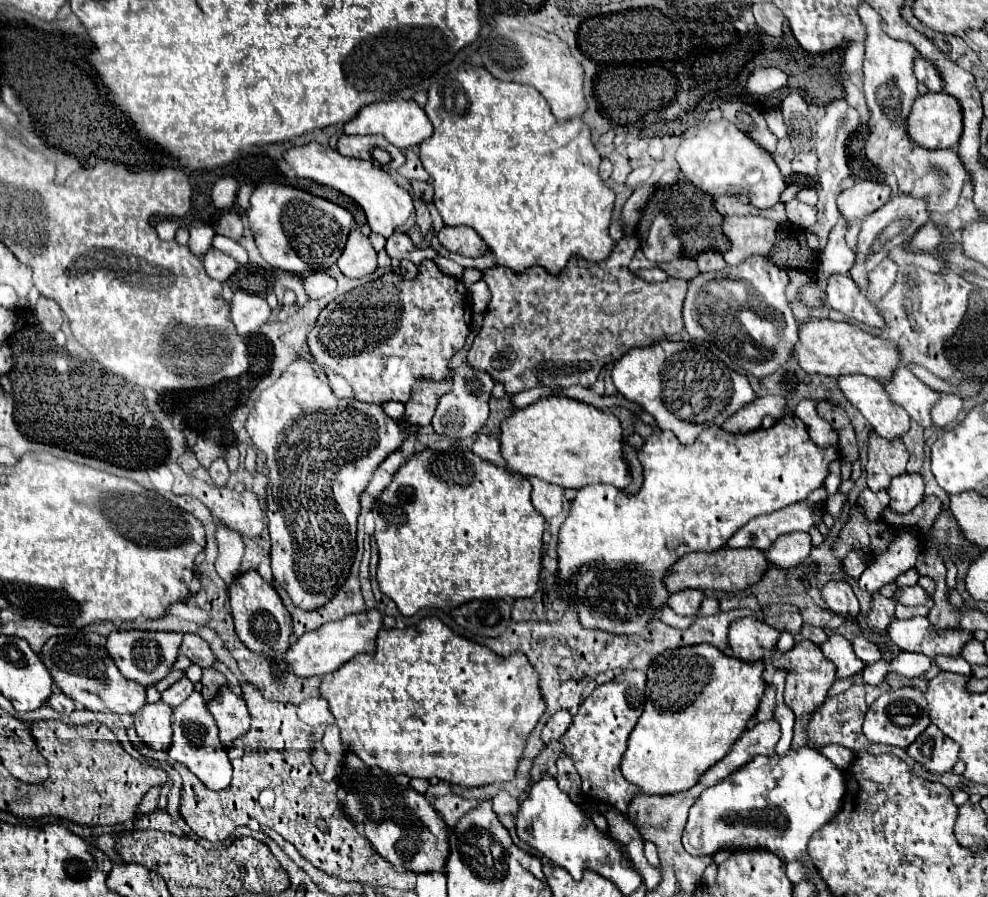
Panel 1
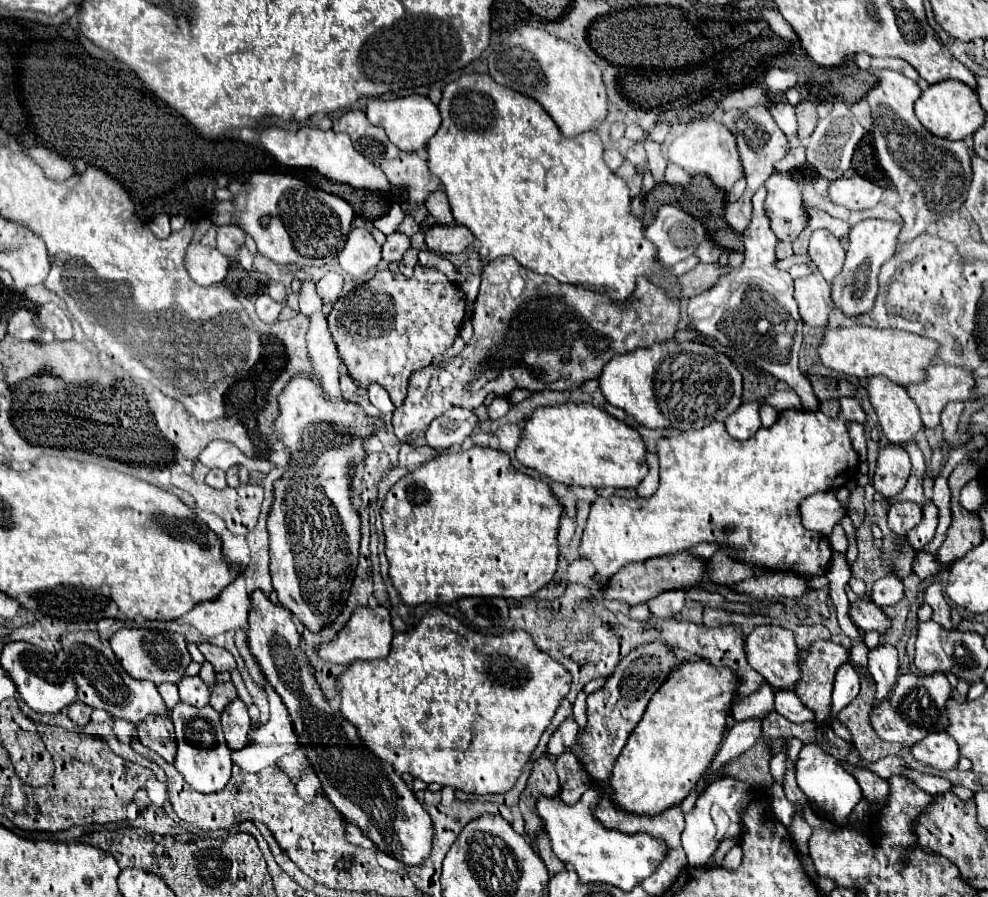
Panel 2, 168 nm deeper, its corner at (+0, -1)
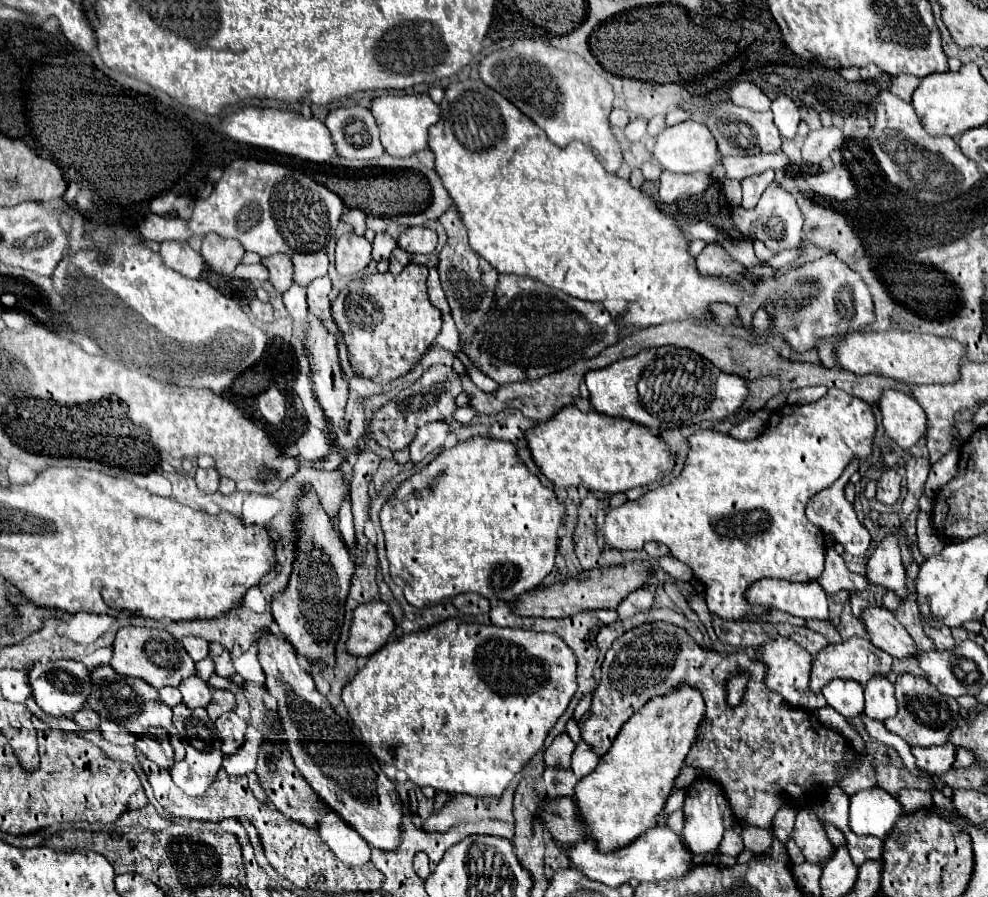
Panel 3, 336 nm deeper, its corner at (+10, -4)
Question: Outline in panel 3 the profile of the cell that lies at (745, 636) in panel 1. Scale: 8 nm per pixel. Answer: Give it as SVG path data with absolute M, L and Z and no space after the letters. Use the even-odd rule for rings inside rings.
M787 638L771 640L763 646L761 660L769 666L769 672L767 672L767 678L765 678L769 690L779 692L787 702L791 702L797 708L809 710L809 712L827 704L821 694L813 694L811 688L809 688L809 674L811 674L811 666L813 666L813 656L807 650L803 650L797 642L789 642Z

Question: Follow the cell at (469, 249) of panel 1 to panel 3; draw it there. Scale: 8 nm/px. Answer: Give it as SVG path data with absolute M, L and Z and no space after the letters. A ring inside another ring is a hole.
M407 228L399 234L397 246L411 254L431 254L437 246L437 232L429 228Z

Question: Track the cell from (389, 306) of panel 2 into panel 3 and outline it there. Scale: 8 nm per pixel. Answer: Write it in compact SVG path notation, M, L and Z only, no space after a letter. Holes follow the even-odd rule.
M409 264L401 274L365 274L351 280L333 300L333 318L343 332L355 374L389 384L417 366L441 330L439 310L427 298L427 268Z

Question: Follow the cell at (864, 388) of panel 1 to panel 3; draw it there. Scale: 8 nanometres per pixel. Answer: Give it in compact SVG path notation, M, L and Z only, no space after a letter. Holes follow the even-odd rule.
M885 390L879 400L879 408L883 414L885 432L901 448L909 450L917 444L919 438L925 436L927 418L923 416L923 408L919 402L915 402L913 396L899 390Z

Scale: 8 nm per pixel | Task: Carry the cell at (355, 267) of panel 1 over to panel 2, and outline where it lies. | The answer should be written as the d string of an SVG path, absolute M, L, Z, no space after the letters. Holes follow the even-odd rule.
M353 229L339 253L339 265L351 277L363 277L381 261L381 247L367 229Z

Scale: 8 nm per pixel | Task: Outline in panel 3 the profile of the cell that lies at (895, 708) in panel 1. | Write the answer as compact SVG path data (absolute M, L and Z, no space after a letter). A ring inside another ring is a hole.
M903 674L895 682L895 698L899 704L899 712L895 718L885 720L889 732L899 734L911 746L931 746L931 744L945 744L951 736L951 730L959 724L961 706L955 698L947 698L939 694L925 678Z

